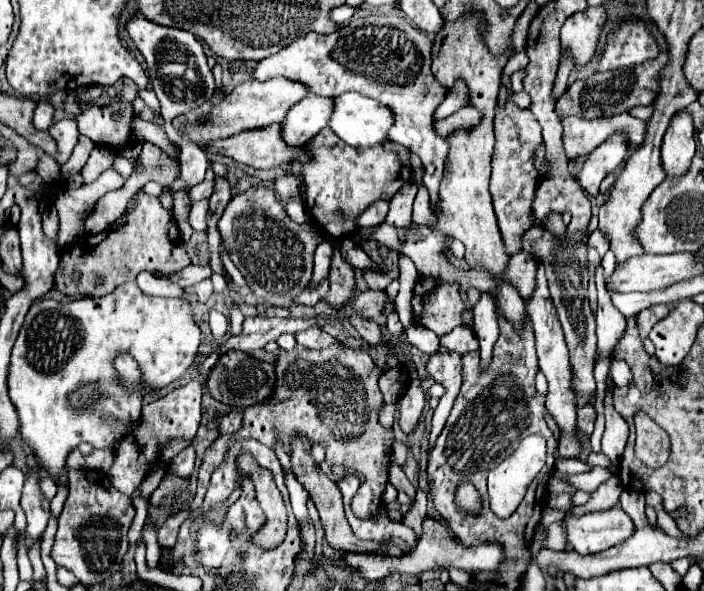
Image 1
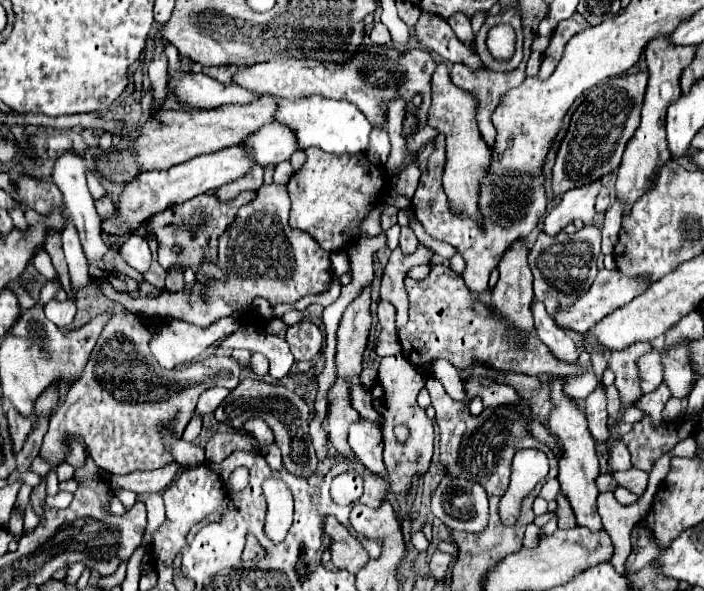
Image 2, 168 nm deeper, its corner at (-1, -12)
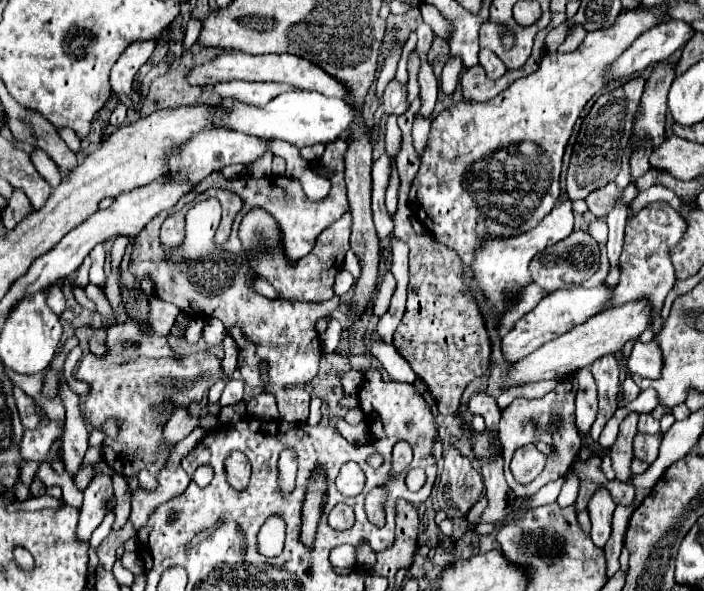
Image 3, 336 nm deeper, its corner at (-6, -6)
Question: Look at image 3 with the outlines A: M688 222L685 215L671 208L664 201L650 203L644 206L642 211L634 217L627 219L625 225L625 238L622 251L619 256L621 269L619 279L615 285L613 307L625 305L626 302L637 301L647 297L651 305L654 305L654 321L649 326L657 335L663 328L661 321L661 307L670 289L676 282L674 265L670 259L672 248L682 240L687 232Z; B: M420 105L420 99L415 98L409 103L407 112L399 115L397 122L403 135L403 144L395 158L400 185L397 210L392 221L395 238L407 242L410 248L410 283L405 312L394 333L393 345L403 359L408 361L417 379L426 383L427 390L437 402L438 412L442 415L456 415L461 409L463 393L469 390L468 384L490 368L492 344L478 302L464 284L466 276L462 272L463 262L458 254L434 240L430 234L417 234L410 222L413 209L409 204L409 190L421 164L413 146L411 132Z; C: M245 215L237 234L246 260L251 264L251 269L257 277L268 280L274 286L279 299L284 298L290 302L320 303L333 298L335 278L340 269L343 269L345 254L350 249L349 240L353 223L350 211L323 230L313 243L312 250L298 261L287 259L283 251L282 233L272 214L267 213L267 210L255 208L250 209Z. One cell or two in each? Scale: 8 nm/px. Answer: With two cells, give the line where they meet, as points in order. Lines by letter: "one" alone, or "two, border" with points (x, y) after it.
A: one
B: one
C: one

